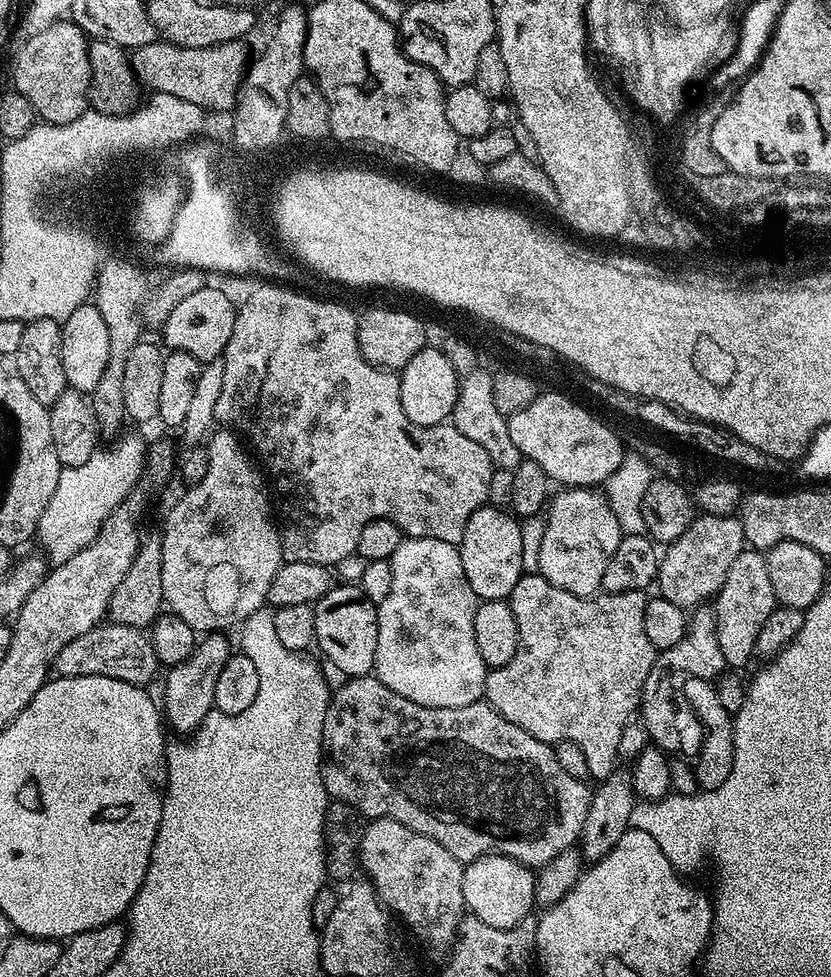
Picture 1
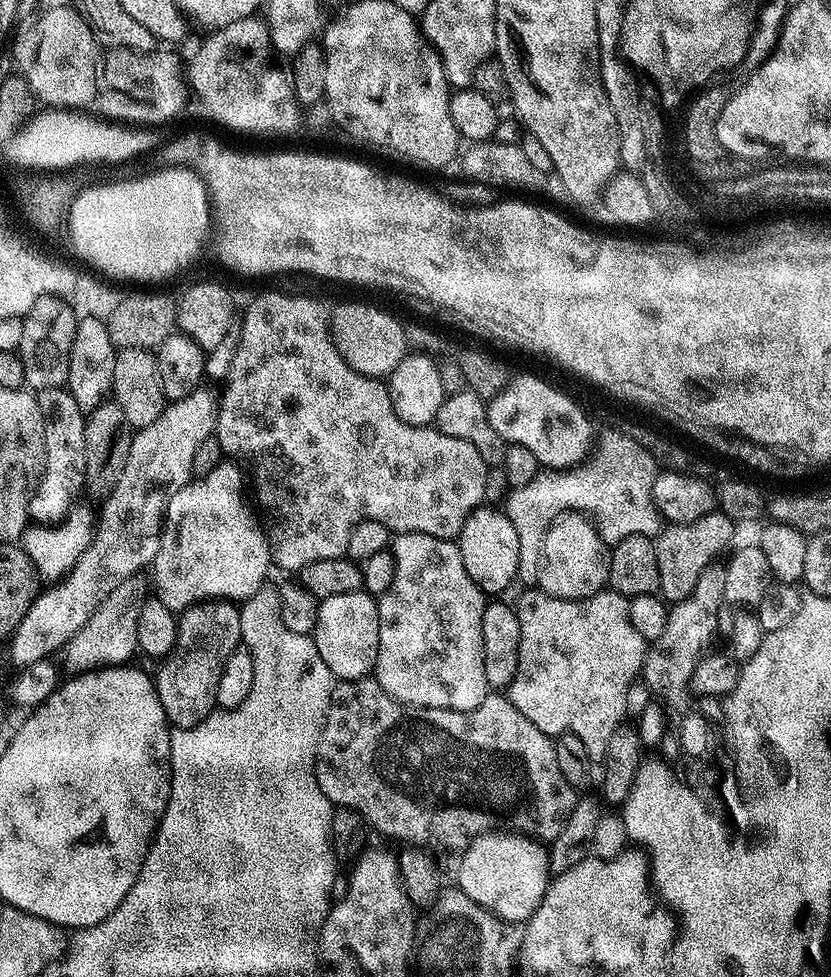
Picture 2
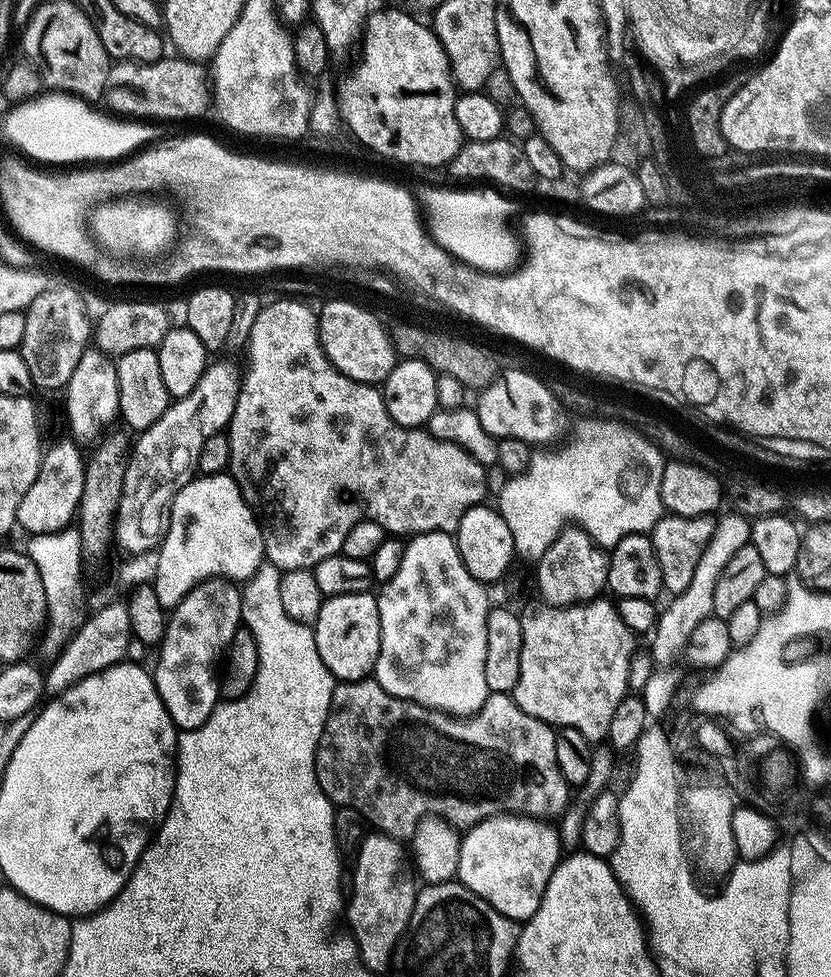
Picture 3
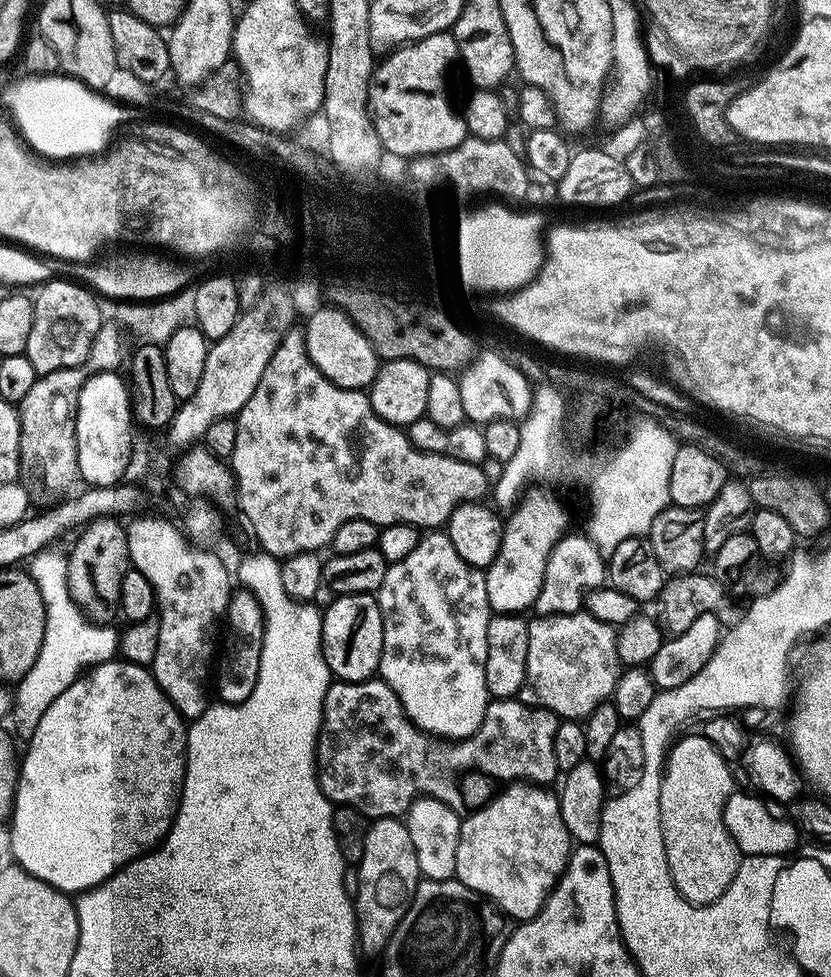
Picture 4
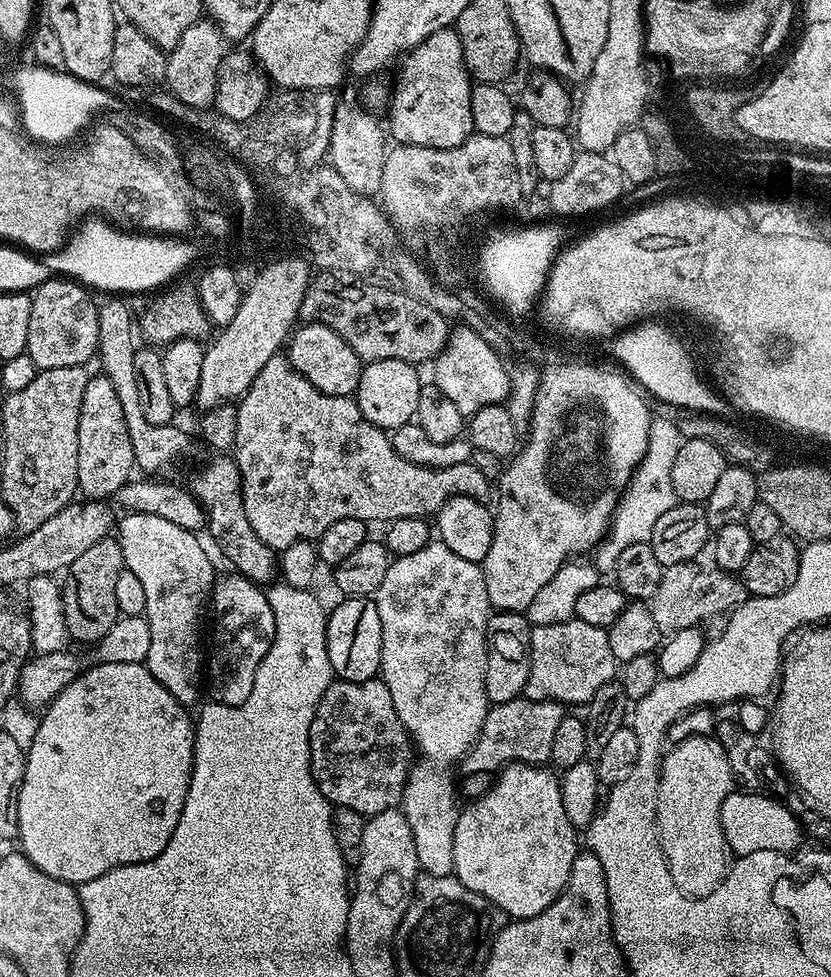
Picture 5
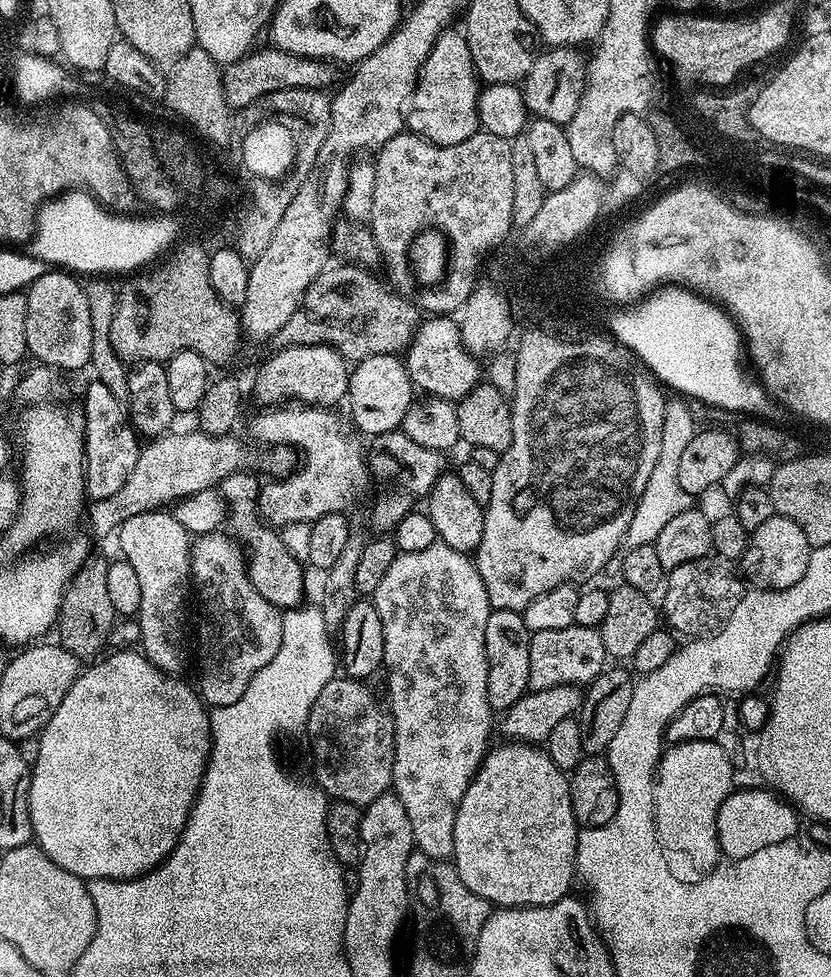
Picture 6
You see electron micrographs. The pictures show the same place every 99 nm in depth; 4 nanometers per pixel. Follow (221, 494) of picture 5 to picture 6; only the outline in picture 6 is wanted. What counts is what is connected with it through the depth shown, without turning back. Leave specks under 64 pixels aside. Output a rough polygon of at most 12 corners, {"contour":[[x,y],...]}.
{"contour":[[241,470],[218,486],[229,531],[258,594],[299,607],[303,565],[259,513],[262,482]]}

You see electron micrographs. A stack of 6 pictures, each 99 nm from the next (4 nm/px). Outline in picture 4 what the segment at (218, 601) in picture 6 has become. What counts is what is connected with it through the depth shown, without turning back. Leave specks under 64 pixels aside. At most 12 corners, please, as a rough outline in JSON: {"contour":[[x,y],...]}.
{"contour":[[247,590],[233,591],[232,633],[214,672],[225,704],[254,694],[264,611]]}

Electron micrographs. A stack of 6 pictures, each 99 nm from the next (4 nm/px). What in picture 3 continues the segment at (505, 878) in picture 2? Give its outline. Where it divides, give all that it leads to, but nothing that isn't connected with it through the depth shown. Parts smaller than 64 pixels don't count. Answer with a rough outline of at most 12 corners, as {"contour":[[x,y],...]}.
{"contour":[[488,816],[456,876],[506,918],[538,910],[562,859],[547,819]]}

